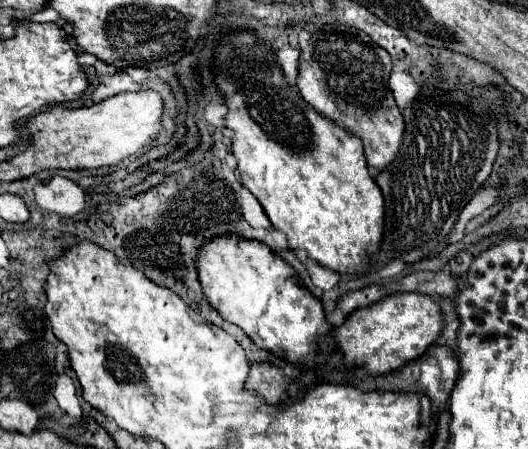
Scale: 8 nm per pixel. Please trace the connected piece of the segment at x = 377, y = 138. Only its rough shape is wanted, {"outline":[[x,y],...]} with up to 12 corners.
{"outline":[[331,24],[299,54],[297,88],[391,166],[405,122],[389,54]]}

